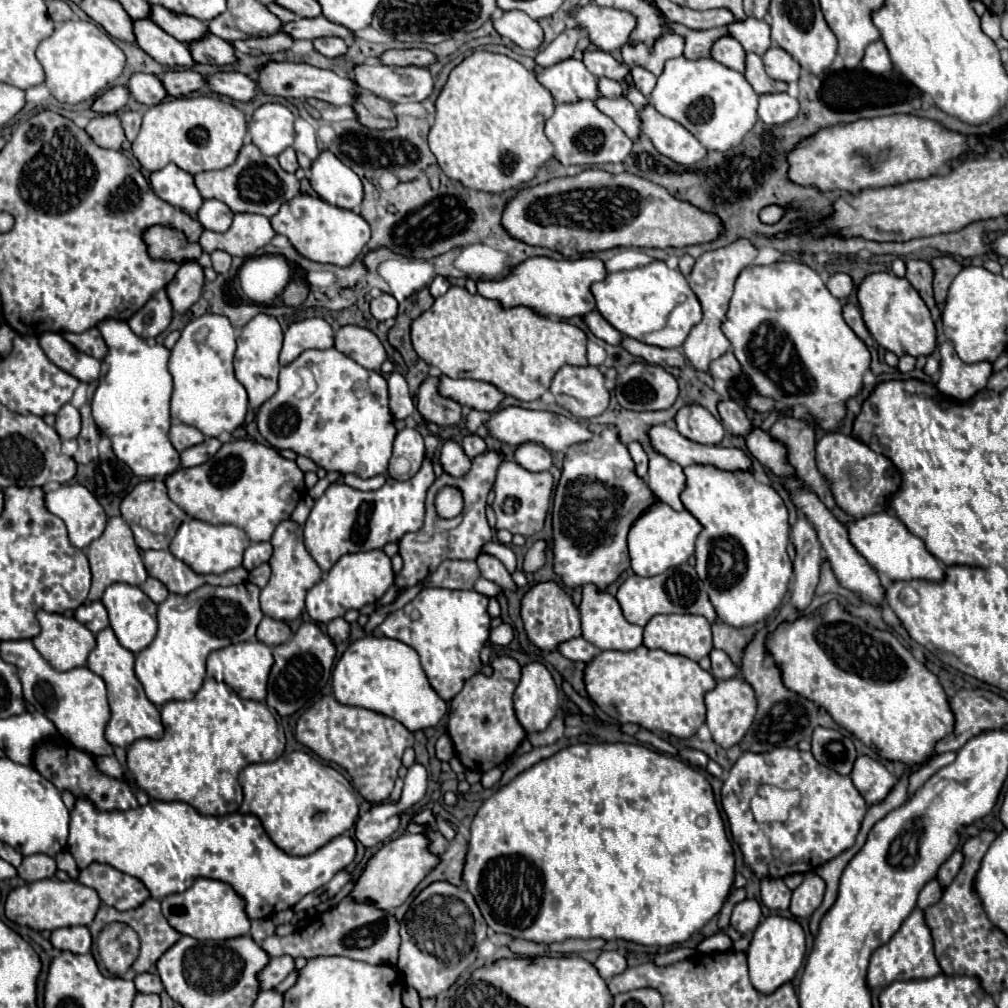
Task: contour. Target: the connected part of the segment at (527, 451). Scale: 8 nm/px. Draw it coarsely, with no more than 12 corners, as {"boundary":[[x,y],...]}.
{"boundary":[[522,443],[516,463],[528,471],[550,471],[552,453],[538,443]]}

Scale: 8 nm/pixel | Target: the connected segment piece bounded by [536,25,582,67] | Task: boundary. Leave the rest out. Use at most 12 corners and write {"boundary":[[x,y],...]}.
{"boundary":[[566,27],[536,55],[540,67],[572,57],[582,29]]}

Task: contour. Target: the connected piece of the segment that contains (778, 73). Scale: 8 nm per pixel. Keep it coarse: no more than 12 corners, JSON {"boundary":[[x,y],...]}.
{"boundary":[[782,47],[764,53],[772,79],[798,81],[800,63]]}

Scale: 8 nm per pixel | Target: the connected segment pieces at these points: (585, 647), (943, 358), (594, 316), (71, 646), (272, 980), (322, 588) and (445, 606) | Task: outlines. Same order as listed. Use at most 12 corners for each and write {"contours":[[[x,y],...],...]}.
{"contours":[[[582,637],[558,645],[564,657],[588,661],[598,653],[594,645]],[[940,345],[942,395],[966,401],[986,387],[992,363],[962,363]],[[598,313],[582,317],[602,341],[618,345],[622,335]],[[38,611],[32,643],[52,667],[86,665],[96,641],[74,617]],[[290,955],[274,957],[258,973],[262,991],[278,985],[294,971]],[[382,549],[346,553],[306,595],[316,623],[378,601],[394,583]],[[426,587],[372,635],[416,649],[450,701],[480,665],[488,597]]]}

